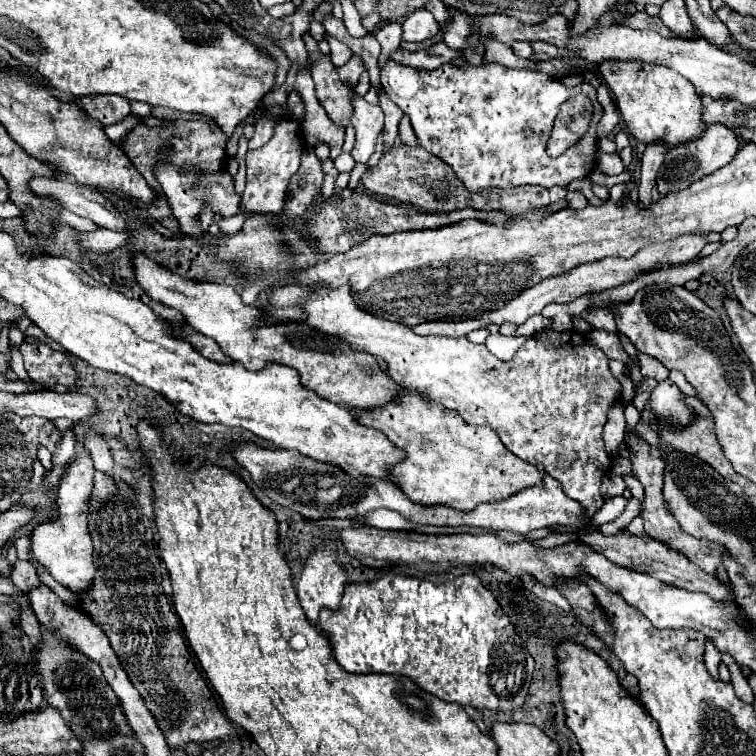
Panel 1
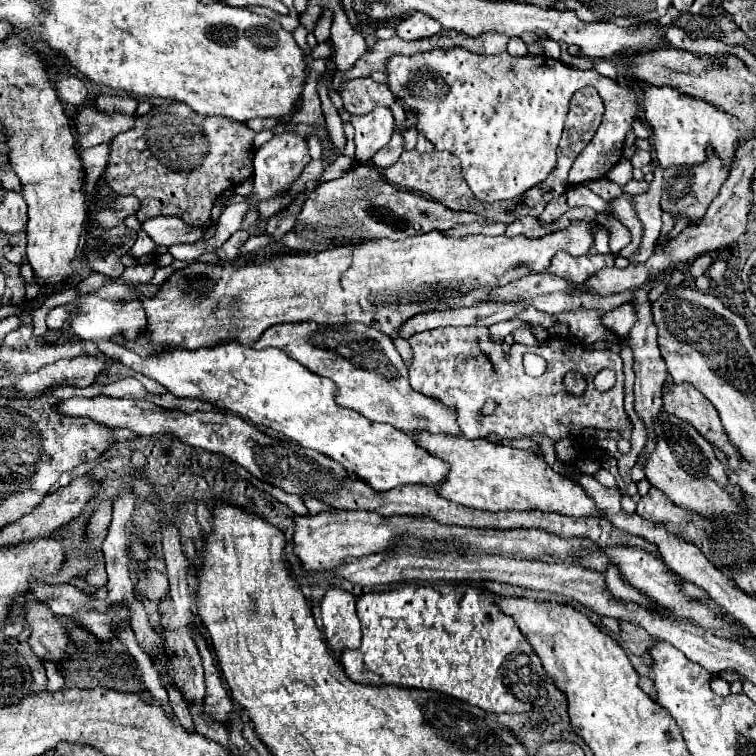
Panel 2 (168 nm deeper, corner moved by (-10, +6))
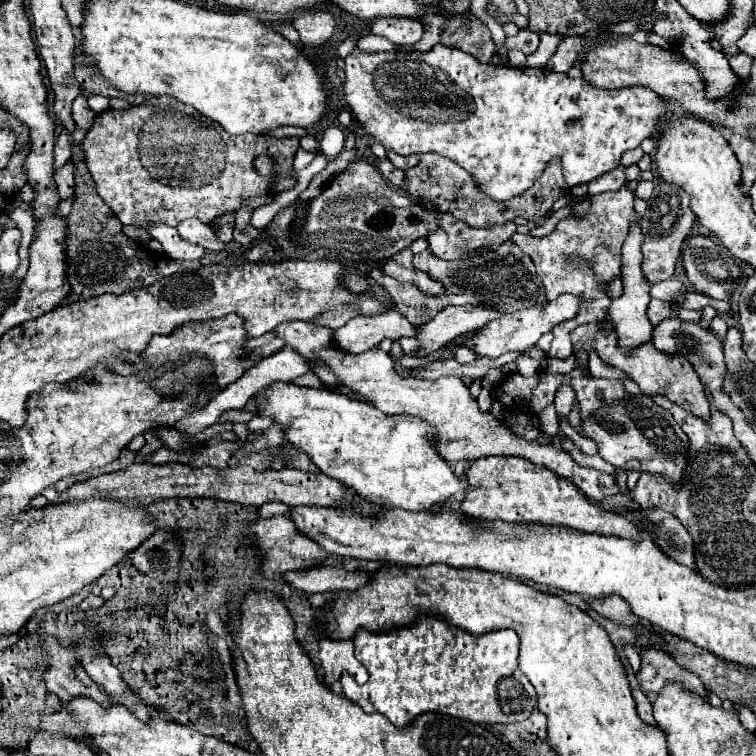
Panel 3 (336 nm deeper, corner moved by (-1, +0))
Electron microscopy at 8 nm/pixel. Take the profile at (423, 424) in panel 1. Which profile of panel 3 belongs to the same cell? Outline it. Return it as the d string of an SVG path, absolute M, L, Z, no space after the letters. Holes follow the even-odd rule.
M490 456L470 462L464 470L466 480L474 490L482 490L482 496L466 496L460 502L460 510L468 518L478 520L504 520L504 522L526 522L546 526L568 526L580 532L594 532L606 536L620 536L640 540L640 532L630 518L594 506L570 480L558 478L552 470L536 466L530 460L516 456Z

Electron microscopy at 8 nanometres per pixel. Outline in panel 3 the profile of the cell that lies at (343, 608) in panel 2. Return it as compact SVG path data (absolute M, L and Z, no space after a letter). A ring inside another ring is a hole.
M322 634L320 642L320 662L324 668L324 682L332 684L340 678L340 674L346 670L358 684L364 684L368 680L366 668L354 658L354 644L352 640L334 640Z

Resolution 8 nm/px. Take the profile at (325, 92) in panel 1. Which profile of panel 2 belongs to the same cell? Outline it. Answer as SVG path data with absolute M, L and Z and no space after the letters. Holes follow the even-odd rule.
M355 78L341 88L343 108L349 114L369 114L377 106L391 107L396 98L385 84L377 84L371 78Z

